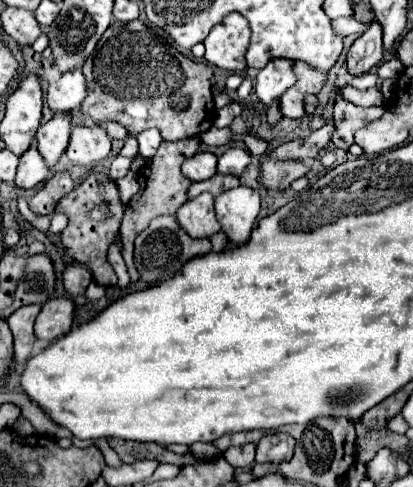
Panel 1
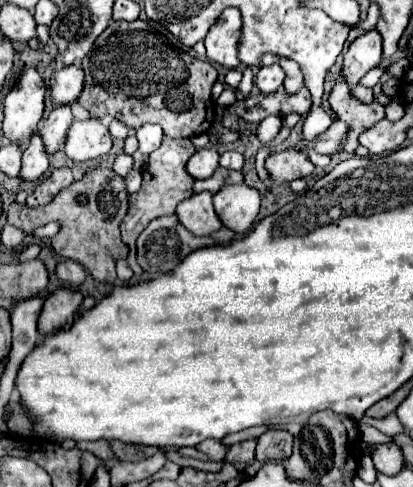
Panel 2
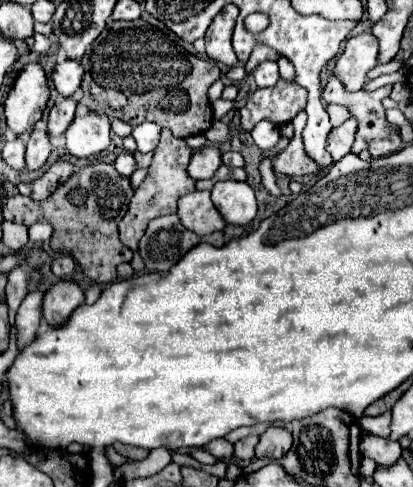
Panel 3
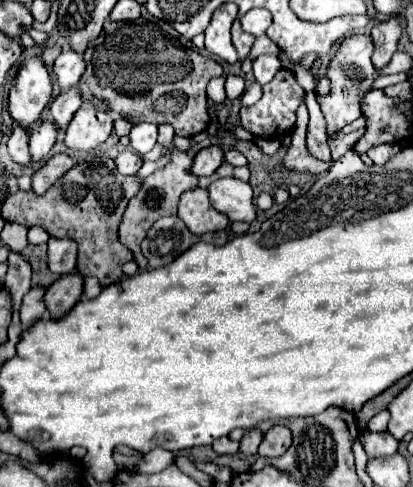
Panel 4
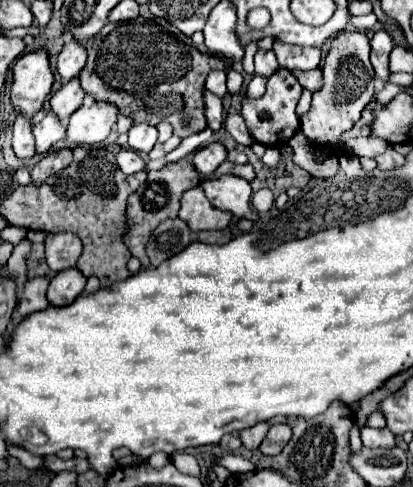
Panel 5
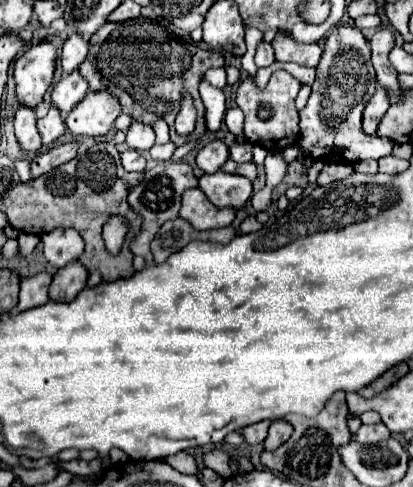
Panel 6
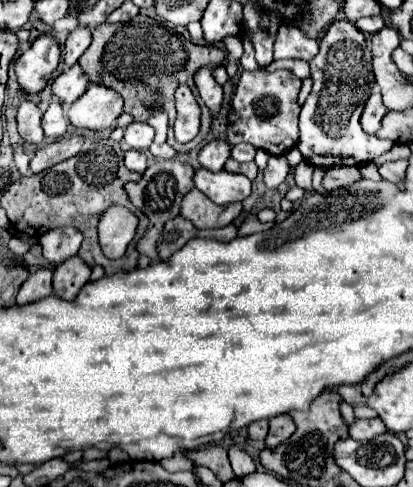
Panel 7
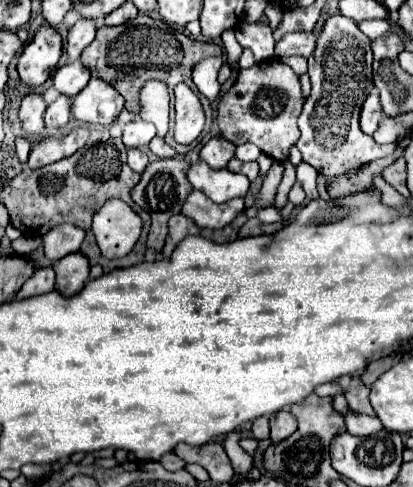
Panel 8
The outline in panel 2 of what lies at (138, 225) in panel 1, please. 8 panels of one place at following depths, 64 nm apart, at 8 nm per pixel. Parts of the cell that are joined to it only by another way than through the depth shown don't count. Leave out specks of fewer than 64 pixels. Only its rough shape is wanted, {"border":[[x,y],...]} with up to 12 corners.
{"border":[[162,138],[150,154],[142,188],[130,196],[120,224],[136,262],[136,240],[150,220],[174,214],[192,196],[188,138]]}

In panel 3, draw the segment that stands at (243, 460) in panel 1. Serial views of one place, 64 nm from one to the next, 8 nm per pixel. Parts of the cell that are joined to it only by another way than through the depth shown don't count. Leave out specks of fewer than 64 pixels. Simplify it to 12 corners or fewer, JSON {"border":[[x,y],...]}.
{"border":[[246,436],[234,444],[234,456],[254,458],[258,436]]}

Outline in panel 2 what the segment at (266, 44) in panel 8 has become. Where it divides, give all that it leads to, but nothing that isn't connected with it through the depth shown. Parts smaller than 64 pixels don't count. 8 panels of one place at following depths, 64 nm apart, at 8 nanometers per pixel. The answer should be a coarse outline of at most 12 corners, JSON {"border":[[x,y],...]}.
{"border":[[278,64],[260,66],[256,86],[274,92],[282,86],[284,72]]}

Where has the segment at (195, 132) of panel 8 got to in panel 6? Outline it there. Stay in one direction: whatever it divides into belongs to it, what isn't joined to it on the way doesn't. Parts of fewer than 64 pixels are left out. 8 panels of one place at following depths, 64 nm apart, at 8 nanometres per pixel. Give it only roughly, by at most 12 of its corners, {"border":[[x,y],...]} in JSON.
{"border":[[182,96],[176,116],[178,136],[190,136],[196,126],[196,108]]}

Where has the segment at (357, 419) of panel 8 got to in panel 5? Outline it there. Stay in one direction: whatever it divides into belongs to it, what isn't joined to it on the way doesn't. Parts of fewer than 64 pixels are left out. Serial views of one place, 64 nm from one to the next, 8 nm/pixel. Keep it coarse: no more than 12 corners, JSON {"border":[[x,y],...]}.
{"border":[[364,426],[362,444],[368,448],[394,446],[388,428]]}

